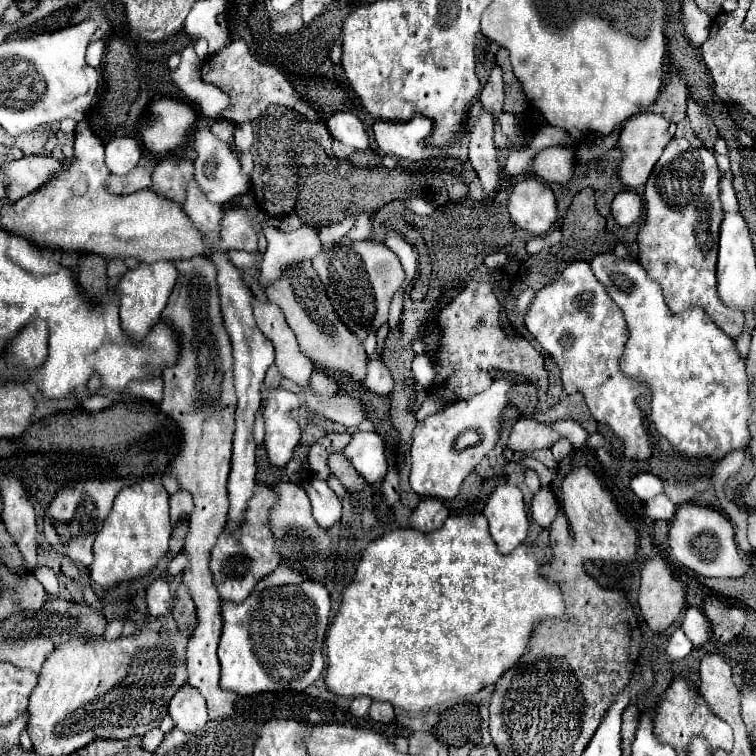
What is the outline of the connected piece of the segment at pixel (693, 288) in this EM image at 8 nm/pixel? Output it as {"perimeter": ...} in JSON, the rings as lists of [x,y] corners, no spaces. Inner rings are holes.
{"perimeter":[[[677,137],[667,143],[645,185],[647,219],[637,237],[639,263],[645,267],[647,275],[661,285],[671,313],[679,315],[691,307],[701,307],[719,329],[737,341],[743,333],[743,315],[741,311],[725,307],[715,291],[719,227],[723,221],[719,179],[721,171],[711,151],[703,147],[693,149],[687,139]]]}

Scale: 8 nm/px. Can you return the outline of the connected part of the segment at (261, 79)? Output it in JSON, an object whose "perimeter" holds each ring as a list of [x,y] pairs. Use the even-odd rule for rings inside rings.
{"perimeter":[[[231,41],[221,53],[209,55],[203,59],[201,65],[201,77],[205,83],[211,83],[219,87],[223,93],[231,97],[231,105],[223,111],[223,119],[229,119],[233,123],[245,123],[245,121],[255,121],[269,105],[283,105],[289,109],[295,109],[309,121],[321,121],[319,115],[305,103],[297,91],[291,87],[291,83],[273,67],[259,63],[247,49],[245,41]]]}

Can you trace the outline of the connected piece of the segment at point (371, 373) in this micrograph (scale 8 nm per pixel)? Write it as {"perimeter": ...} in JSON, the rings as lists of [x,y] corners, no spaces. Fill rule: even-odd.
{"perimeter":[[[381,359],[367,363],[367,373],[365,373],[363,385],[369,393],[377,393],[377,395],[389,395],[393,391],[393,377]]]}

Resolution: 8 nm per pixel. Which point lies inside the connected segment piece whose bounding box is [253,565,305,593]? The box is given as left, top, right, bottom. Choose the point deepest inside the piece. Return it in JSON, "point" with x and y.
{"point":[282,575]}

